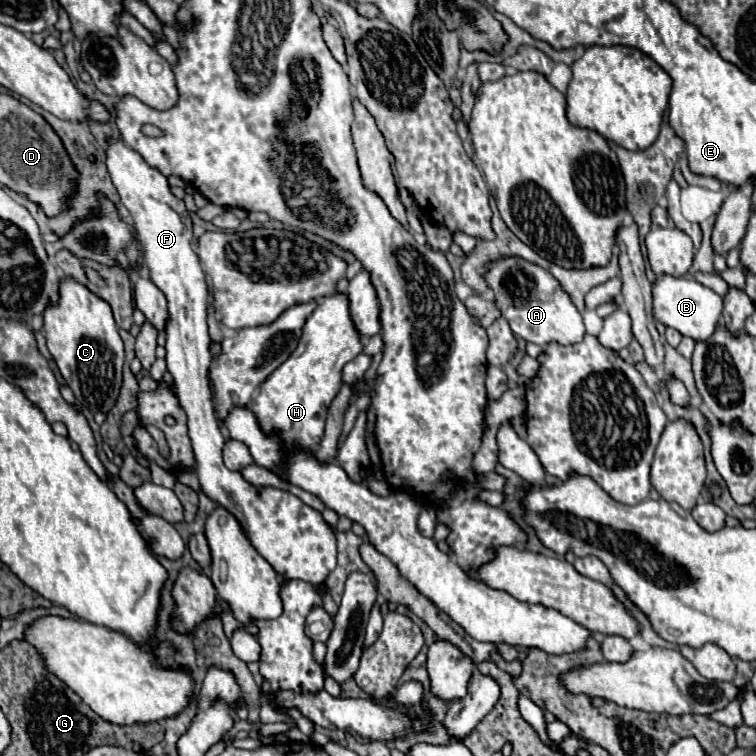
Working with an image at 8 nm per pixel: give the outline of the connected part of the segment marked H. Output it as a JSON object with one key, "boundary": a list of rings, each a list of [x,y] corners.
{"boundary":[[[332,294],[320,300],[318,308],[304,324],[302,338],[290,358],[278,366],[260,386],[250,410],[264,434],[280,434],[284,450],[314,452],[324,434],[324,422],[332,398],[342,386],[342,368],[364,348],[348,310],[346,294]]]}

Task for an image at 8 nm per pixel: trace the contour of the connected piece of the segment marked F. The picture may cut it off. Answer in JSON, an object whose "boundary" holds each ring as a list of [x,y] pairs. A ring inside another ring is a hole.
{"boundary":[[[110,140],[106,164],[122,204],[130,210],[136,222],[136,240],[142,246],[150,280],[162,290],[168,302],[168,326],[164,326],[166,364],[172,374],[180,406],[188,414],[188,436],[196,454],[196,474],[202,492],[210,500],[224,506],[240,522],[252,546],[282,578],[296,578],[314,586],[322,586],[328,574],[336,568],[336,536],[334,530],[324,522],[322,514],[286,490],[272,486],[252,486],[240,472],[230,472],[222,462],[224,436],[214,414],[208,380],[208,370],[212,364],[212,352],[208,350],[212,340],[206,326],[208,286],[200,260],[190,246],[192,222],[184,200],[170,192],[164,174],[148,166],[138,152],[120,140]]]}

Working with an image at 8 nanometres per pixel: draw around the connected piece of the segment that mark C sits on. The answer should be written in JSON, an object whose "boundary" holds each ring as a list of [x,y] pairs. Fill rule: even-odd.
{"boundary":[[[64,276],[58,284],[58,300],[50,302],[42,316],[48,350],[78,404],[90,408],[90,412],[108,412],[118,398],[124,366],[124,346],[108,302],[74,278]]]}

